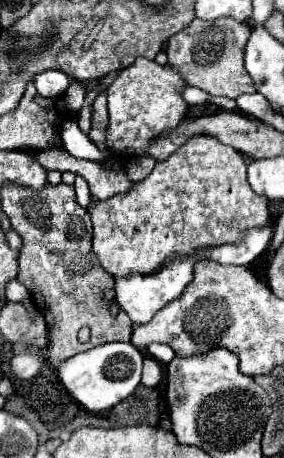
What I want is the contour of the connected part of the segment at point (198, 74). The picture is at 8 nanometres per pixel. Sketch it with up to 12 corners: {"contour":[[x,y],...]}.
{"contour":[[195,18],[167,40],[169,64],[211,96],[255,92],[251,28]]}

